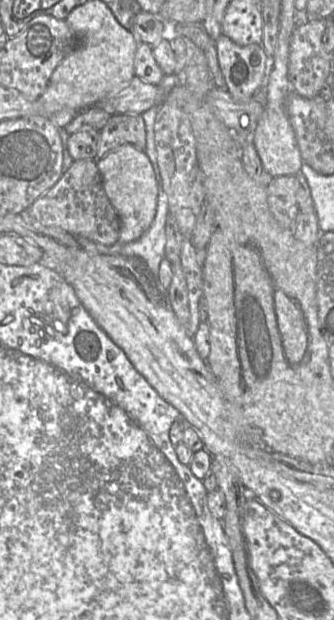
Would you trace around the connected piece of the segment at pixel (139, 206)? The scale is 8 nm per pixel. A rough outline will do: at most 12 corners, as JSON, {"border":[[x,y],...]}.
{"border":[[124,144],[99,159],[120,220],[119,241],[139,239],[158,205],[143,149]]}

